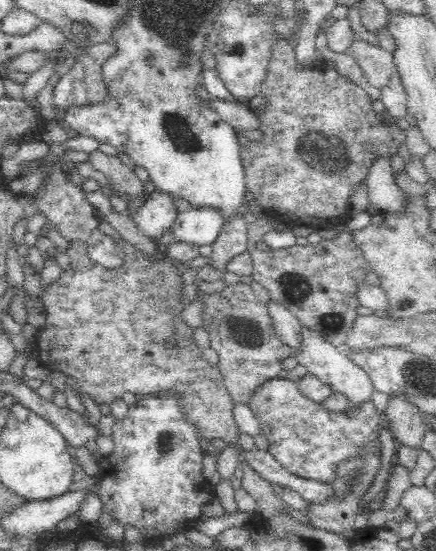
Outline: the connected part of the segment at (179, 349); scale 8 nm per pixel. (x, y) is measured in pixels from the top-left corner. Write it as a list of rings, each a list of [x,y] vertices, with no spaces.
[[[68,242],[65,253],[70,258],[69,267],[62,270],[59,278],[49,284],[41,295],[46,322],[38,329],[36,358],[41,356],[39,362],[48,369],[59,370],[72,377],[78,382],[79,392],[91,396],[99,405],[111,405],[125,393],[134,393],[138,397],[175,394],[182,404],[182,418],[201,438],[207,438],[210,442],[223,440],[238,452],[239,468],[243,468],[242,489],[256,502],[256,514],[269,518],[277,511],[287,510],[281,496],[271,488],[271,483],[255,472],[245,459],[245,451],[239,446],[241,432],[232,414],[234,401],[224,386],[218,366],[202,358],[202,350],[194,340],[194,330],[181,317],[187,306],[187,301],[179,295],[183,288],[181,274],[169,258],[163,256],[159,260],[151,260],[129,242],[121,243],[123,262],[121,266],[110,269],[91,260],[84,243]]]

